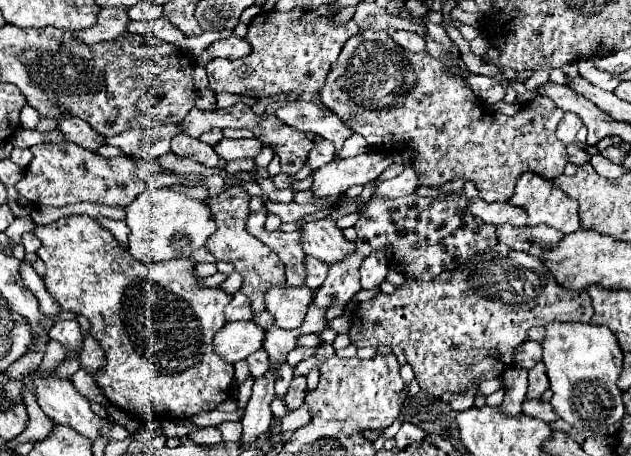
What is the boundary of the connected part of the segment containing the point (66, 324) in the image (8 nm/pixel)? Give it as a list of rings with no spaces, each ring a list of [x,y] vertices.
[[[77,319],[71,321],[59,321],[51,331],[49,337],[59,341],[65,347],[65,359],[69,359],[77,347],[83,343],[83,335],[81,335],[81,327],[77,323]]]

